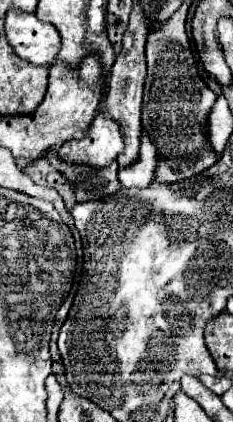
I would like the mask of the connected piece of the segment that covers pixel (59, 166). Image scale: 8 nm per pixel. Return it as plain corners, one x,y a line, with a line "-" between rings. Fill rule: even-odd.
47,155
51,165
65,177
75,177
75,195
77,201
93,201
105,195
111,195
121,189
117,179
117,163
111,163
105,169
93,169
89,165
69,165
61,163
57,155

